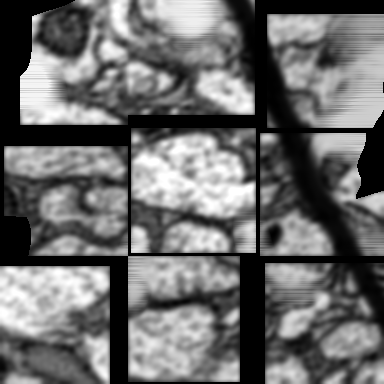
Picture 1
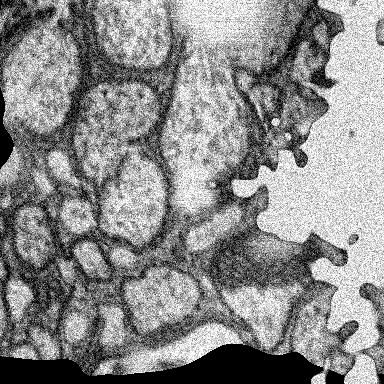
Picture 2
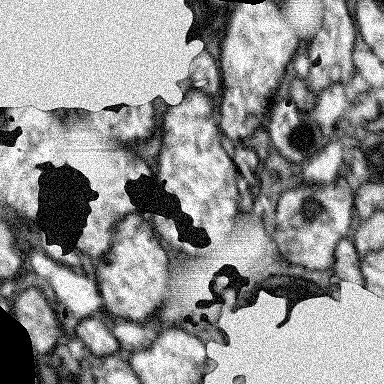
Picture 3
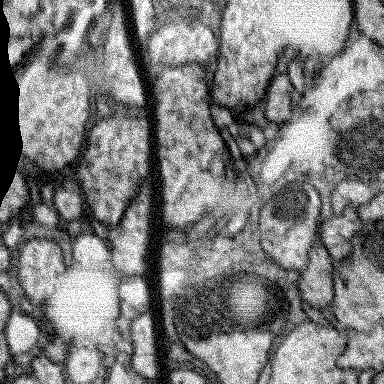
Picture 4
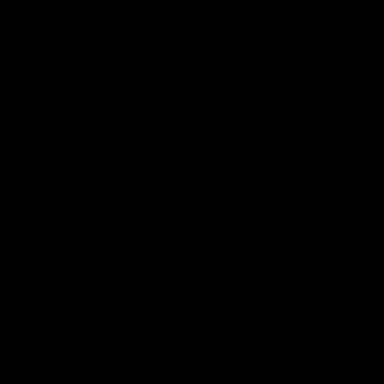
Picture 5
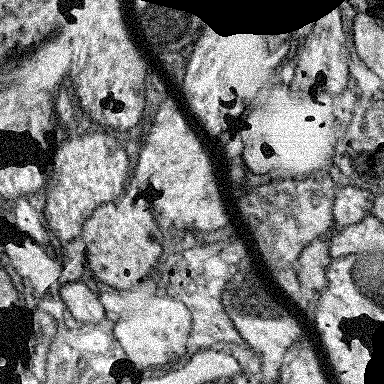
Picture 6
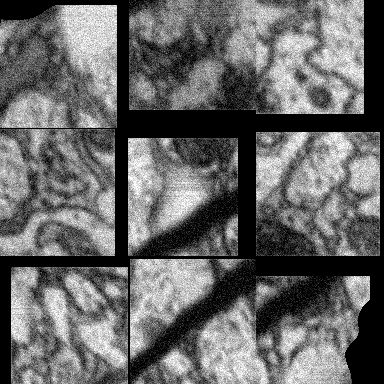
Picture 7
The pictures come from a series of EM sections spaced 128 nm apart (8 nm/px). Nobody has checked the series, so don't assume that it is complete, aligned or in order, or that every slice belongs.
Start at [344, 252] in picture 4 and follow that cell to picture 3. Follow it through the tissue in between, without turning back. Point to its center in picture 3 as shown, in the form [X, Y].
[383, 226]

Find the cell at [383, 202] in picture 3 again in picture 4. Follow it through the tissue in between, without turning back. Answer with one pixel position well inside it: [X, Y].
[352, 193]

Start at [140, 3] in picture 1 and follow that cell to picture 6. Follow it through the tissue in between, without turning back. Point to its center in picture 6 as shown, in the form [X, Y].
[279, 217]

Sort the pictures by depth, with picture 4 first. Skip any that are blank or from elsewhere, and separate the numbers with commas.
4, 2, 3, 6, 7, 1

